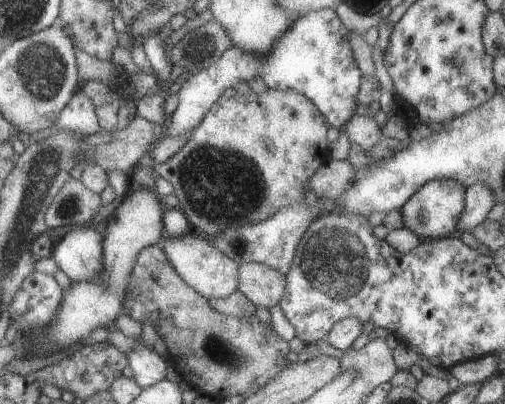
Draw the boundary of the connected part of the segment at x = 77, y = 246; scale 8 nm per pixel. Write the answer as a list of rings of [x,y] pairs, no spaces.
[[[99,225],[75,226],[56,244],[51,257],[71,280],[92,280],[102,272],[102,240]]]

